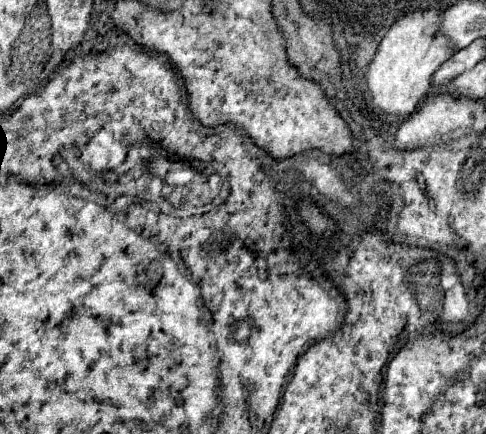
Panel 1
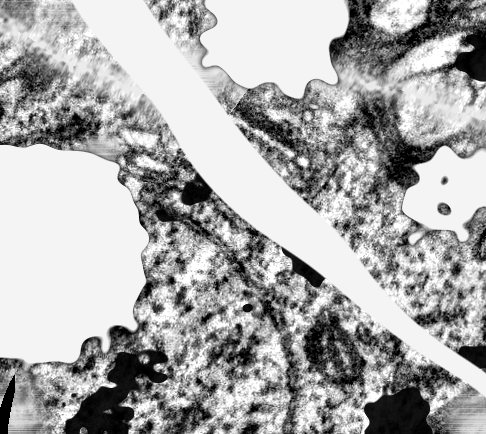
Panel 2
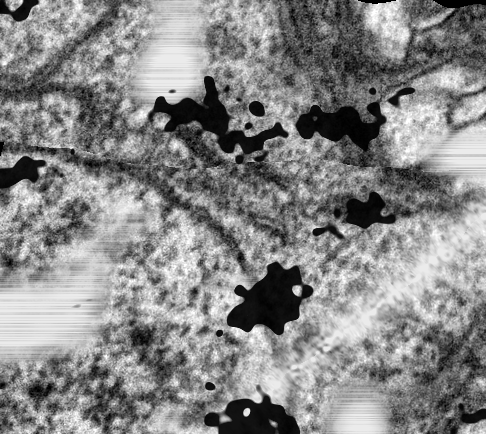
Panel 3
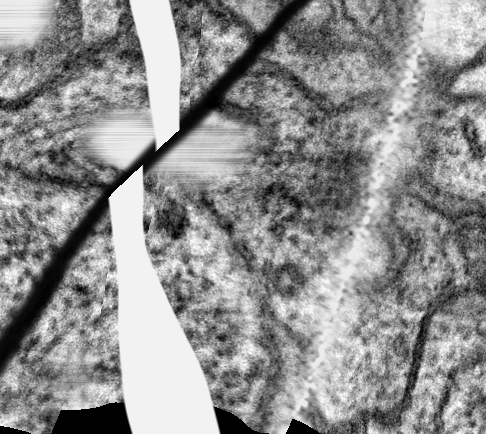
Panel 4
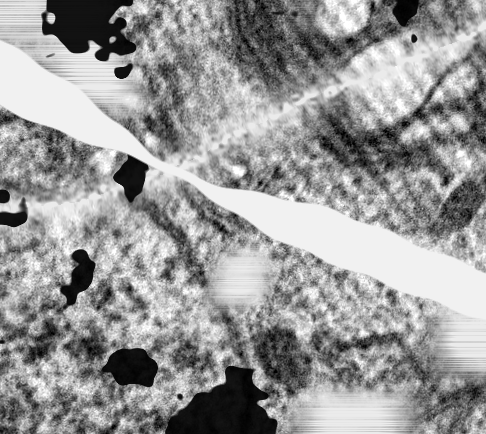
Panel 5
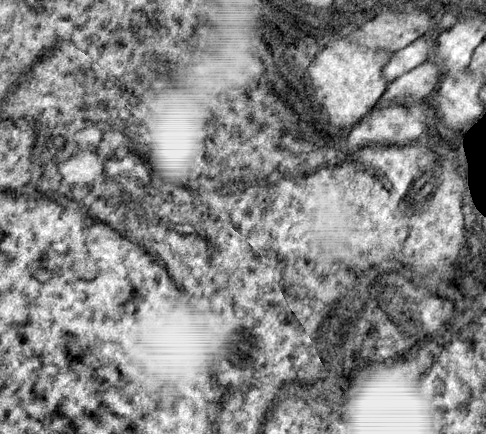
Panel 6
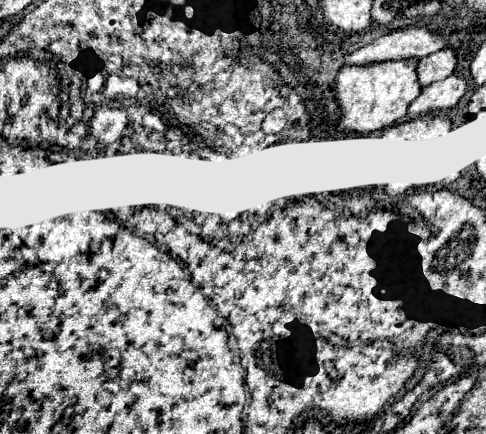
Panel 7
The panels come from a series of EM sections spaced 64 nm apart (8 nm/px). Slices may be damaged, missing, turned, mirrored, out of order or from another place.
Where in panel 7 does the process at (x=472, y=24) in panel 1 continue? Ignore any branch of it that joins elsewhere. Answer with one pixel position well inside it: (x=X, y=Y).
(x=414, y=43)

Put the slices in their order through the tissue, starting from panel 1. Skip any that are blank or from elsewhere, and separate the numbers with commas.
1, 4, 6, 3, 7, 5, 2

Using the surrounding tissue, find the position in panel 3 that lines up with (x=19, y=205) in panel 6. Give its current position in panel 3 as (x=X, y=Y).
(x=101, y=180)

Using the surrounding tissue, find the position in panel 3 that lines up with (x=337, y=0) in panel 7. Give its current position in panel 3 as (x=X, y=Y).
(x=375, y=36)

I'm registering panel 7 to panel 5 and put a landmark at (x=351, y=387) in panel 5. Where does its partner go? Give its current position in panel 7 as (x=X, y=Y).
(x=353, y=383)

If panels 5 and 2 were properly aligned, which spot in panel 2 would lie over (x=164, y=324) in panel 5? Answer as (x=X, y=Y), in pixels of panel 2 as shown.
(x=206, y=318)

